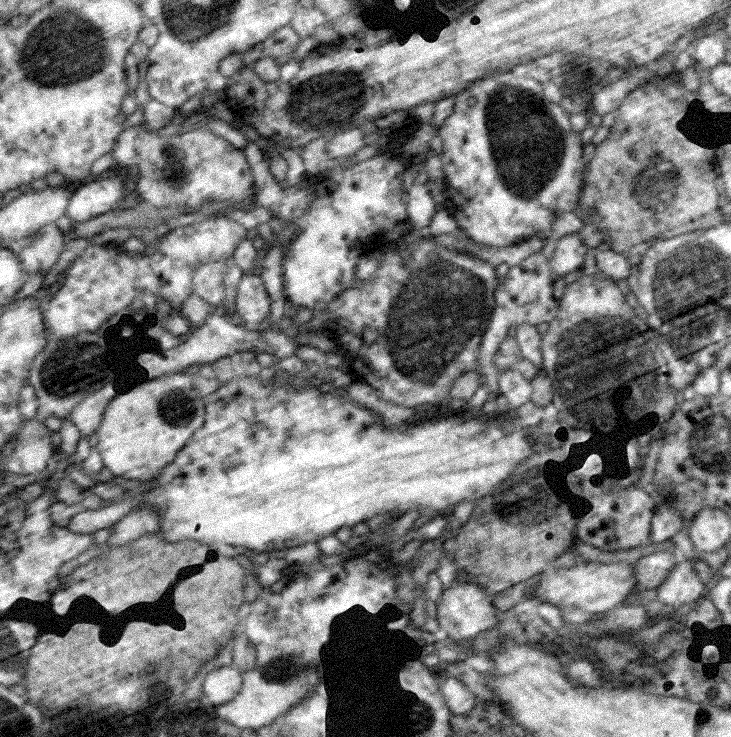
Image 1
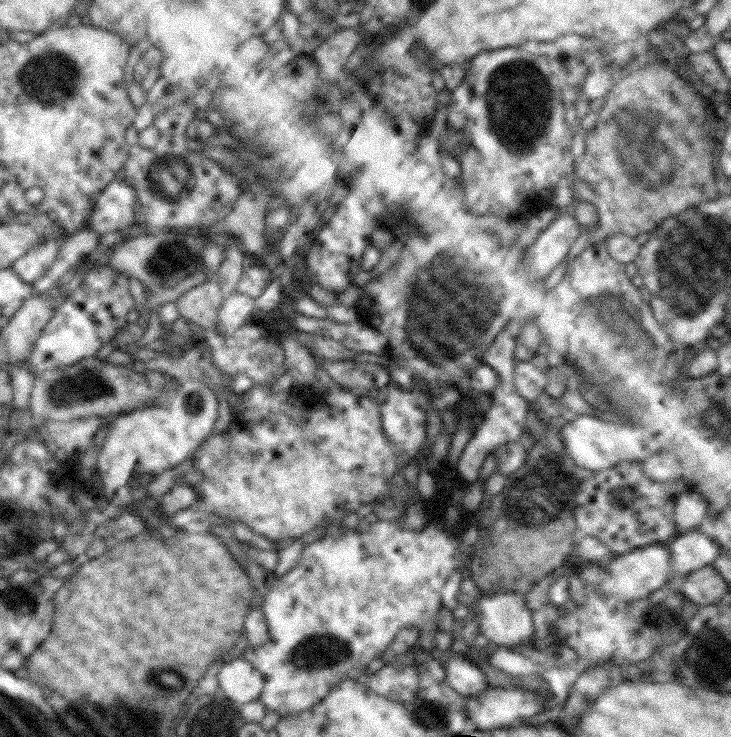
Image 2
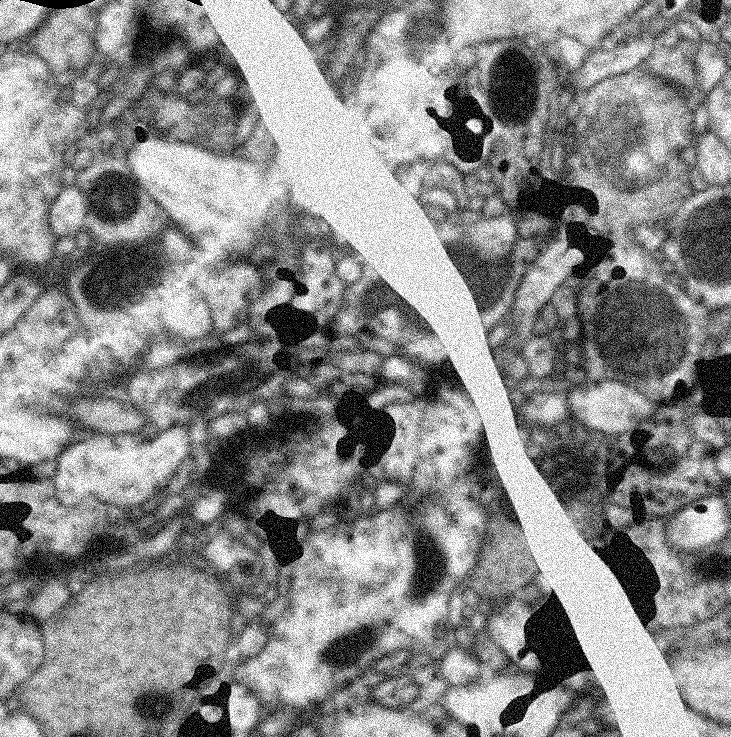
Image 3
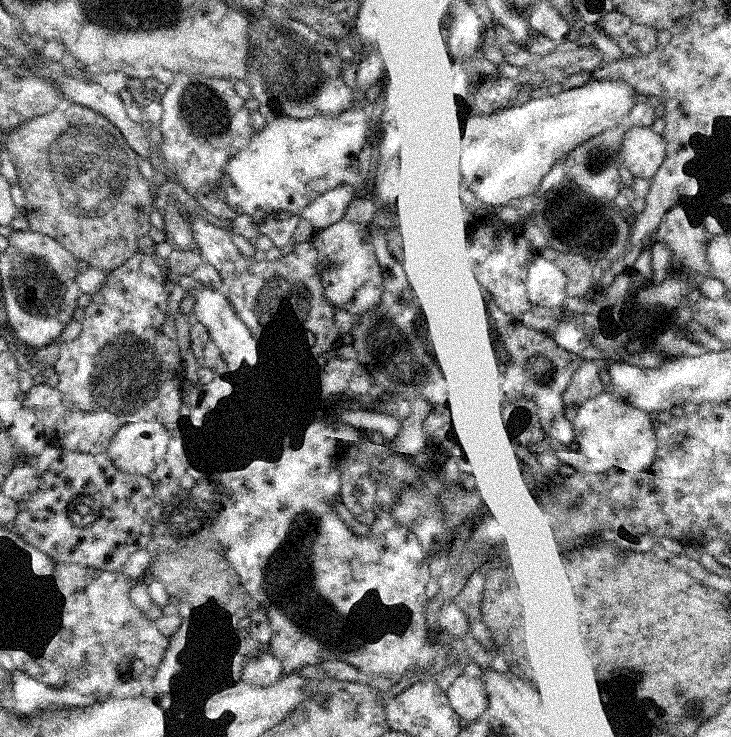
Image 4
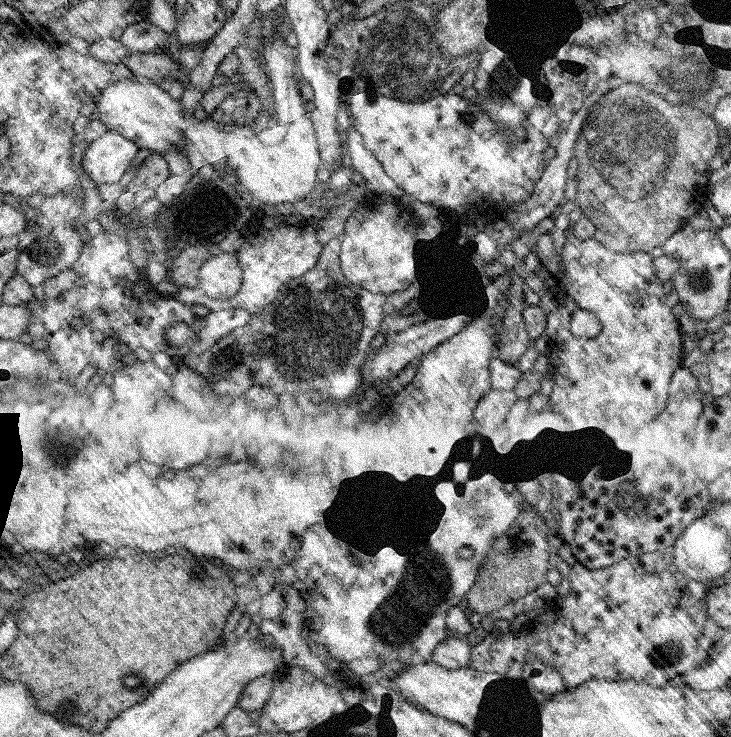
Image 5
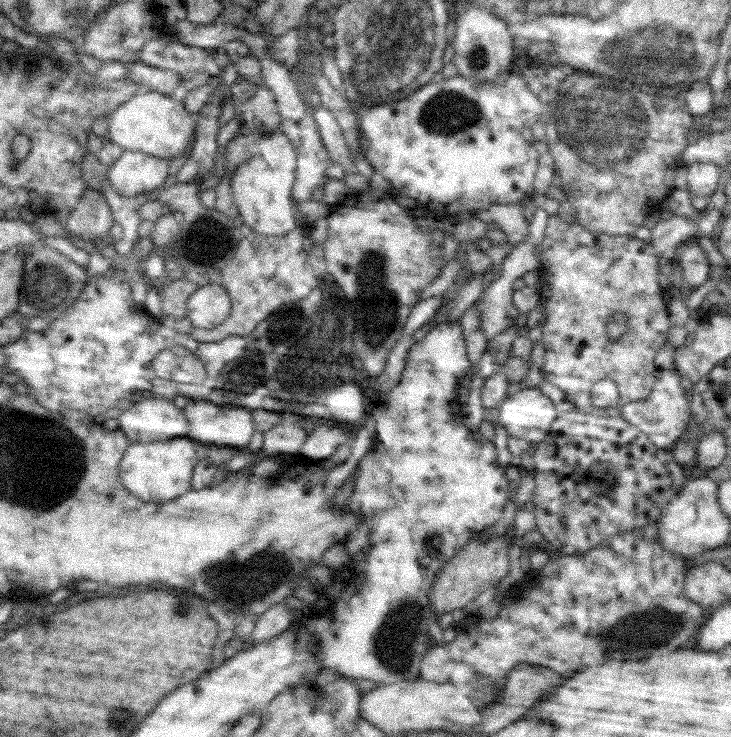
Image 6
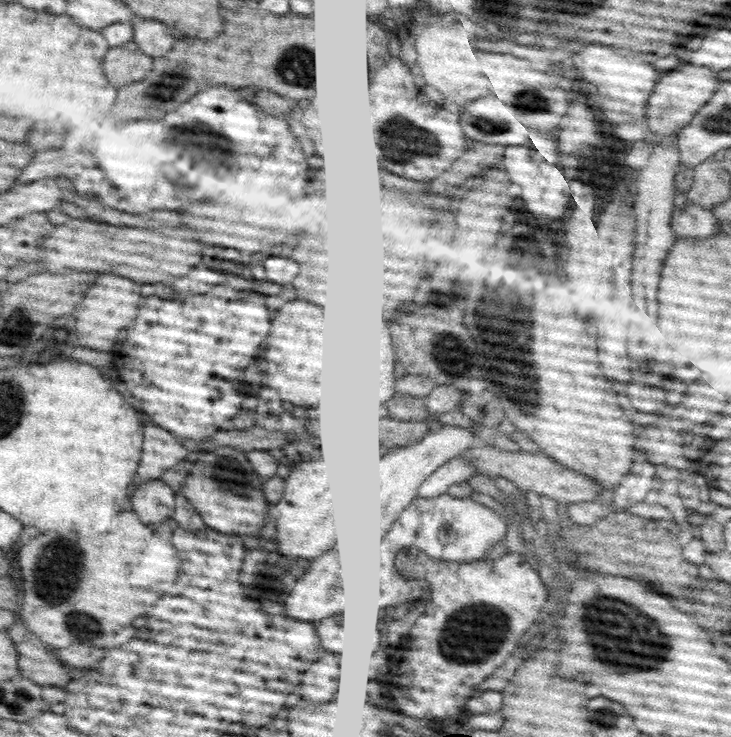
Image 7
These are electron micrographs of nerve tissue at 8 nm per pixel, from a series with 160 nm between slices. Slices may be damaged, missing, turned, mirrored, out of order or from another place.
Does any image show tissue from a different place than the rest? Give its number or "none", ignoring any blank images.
7

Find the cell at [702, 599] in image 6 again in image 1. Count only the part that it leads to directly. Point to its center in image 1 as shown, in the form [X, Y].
[683, 587]

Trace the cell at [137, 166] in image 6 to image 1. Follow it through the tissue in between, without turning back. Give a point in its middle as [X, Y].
[96, 199]

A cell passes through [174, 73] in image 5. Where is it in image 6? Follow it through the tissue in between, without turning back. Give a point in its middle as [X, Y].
[148, 78]

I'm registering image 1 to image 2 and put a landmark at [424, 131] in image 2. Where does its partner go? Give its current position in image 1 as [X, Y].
[422, 154]

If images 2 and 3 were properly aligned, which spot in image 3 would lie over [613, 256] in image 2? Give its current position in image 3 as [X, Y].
[635, 243]

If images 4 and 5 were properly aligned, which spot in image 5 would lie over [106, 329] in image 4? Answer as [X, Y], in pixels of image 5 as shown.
[630, 316]

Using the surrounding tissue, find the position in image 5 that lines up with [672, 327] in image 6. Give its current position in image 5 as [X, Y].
[684, 349]

